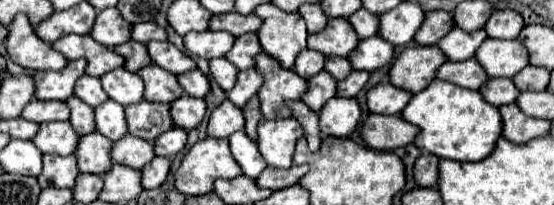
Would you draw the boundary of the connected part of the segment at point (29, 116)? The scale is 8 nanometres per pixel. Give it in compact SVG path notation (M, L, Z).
M32 99L24 107L22 117L26 121L34 121L34 123L66 121L70 117L70 111L68 111L66 103L62 103L62 101L38 101L38 99Z

